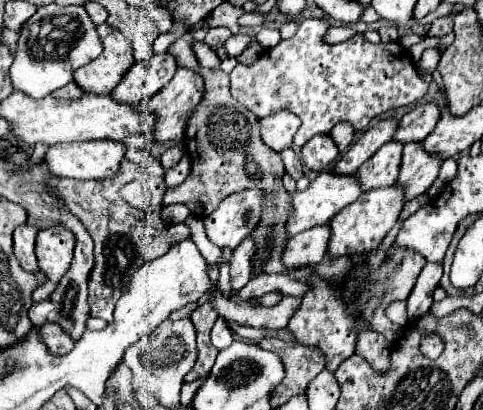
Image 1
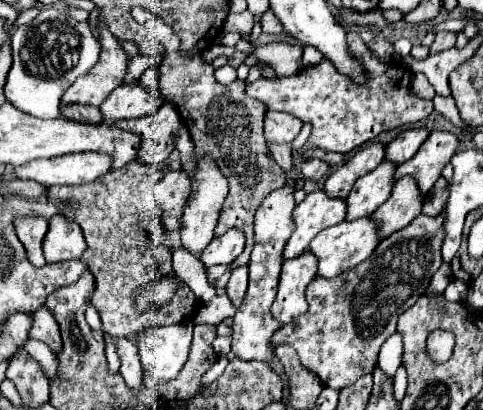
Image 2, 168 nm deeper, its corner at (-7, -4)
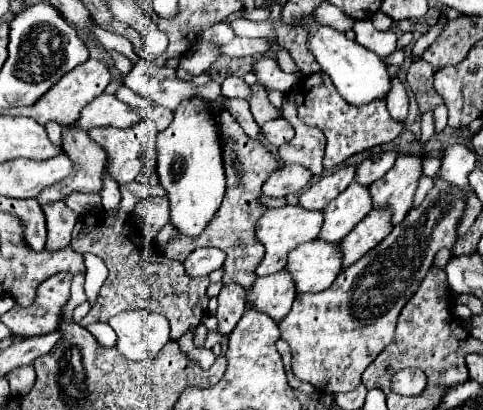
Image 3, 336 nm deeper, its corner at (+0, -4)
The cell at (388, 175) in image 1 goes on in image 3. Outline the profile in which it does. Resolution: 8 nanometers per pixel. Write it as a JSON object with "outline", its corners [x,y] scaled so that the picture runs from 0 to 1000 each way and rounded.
{"outline":[[[739,444],[723,449],[723,459],[698,478],[673,512],[669,512],[669,551],[660,585],[673,590],[706,590],[760,522],[768,517],[768,473],[760,454]]]}

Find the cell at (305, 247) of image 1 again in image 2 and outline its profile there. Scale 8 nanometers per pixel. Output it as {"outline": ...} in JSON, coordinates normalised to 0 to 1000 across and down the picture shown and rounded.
{"outline":[[[634,610],[629,620],[588,634],[580,693],[576,693],[576,722],[563,741],[563,771],[580,790],[596,790],[609,776],[625,771],[629,756],[638,756],[634,737],[634,698],[654,673],[654,624]]]}

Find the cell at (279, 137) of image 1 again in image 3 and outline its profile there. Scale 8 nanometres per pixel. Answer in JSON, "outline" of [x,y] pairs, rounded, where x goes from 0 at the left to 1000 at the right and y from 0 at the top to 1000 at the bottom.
{"outline":[[[573,288],[573,293],[549,298],[545,312],[540,312],[540,327],[557,341],[557,351],[565,351],[565,356],[578,361],[578,356],[594,351],[611,332],[611,317],[607,317],[607,307],[594,293]]]}

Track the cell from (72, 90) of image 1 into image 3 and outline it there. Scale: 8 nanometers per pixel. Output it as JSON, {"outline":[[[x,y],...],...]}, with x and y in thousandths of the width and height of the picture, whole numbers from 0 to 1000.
{"outline":[[[159,302],[130,317],[130,371],[151,385],[151,424],[114,454],[93,459],[77,478],[81,498],[135,488],[147,468],[209,468],[217,376],[209,376],[209,361]]]}

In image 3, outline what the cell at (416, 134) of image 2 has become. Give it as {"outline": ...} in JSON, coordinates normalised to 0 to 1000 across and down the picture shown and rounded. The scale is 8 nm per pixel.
{"outline":[[[797,371],[797,376],[785,376],[785,380],[760,385],[756,395],[747,395],[739,405],[735,439],[747,454],[768,454],[776,439],[785,439],[789,429],[797,429],[797,420],[818,400],[818,385],[822,385],[818,371]]]}

